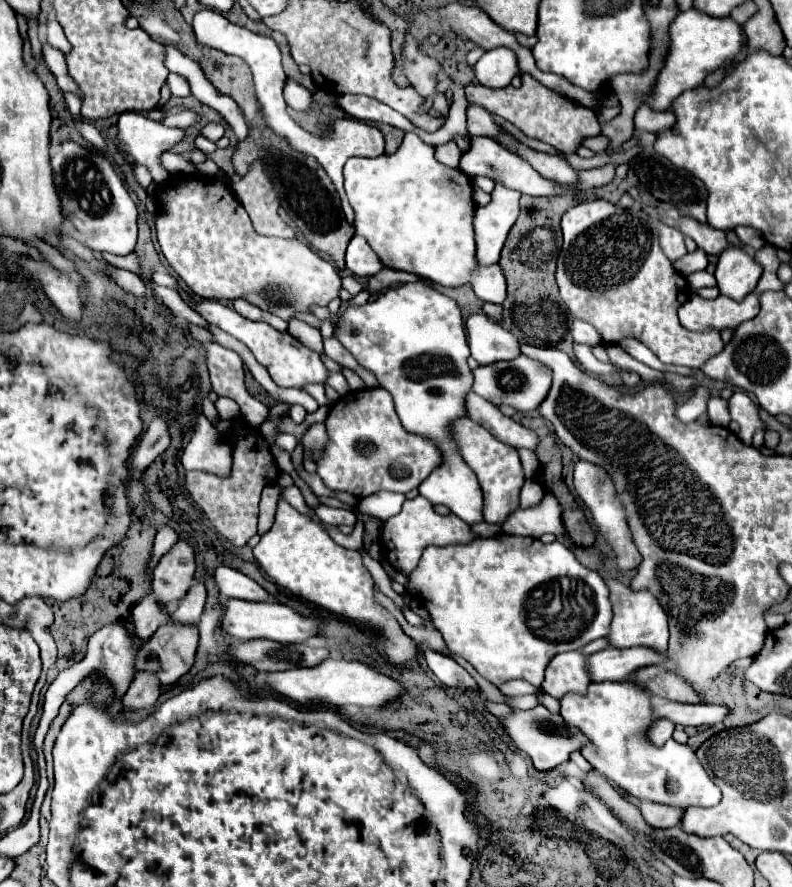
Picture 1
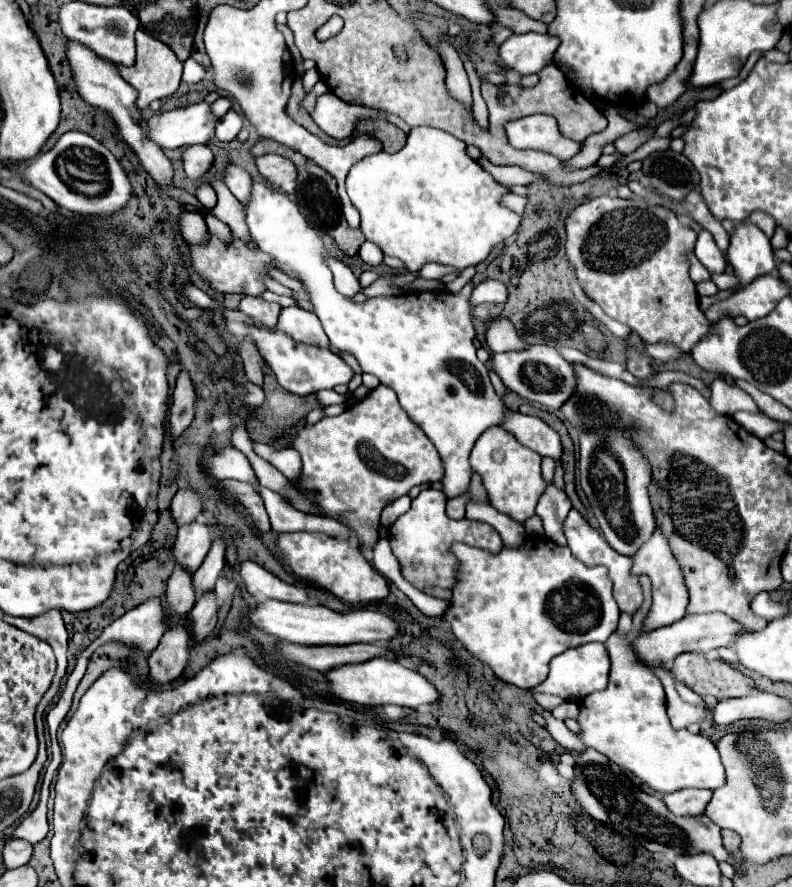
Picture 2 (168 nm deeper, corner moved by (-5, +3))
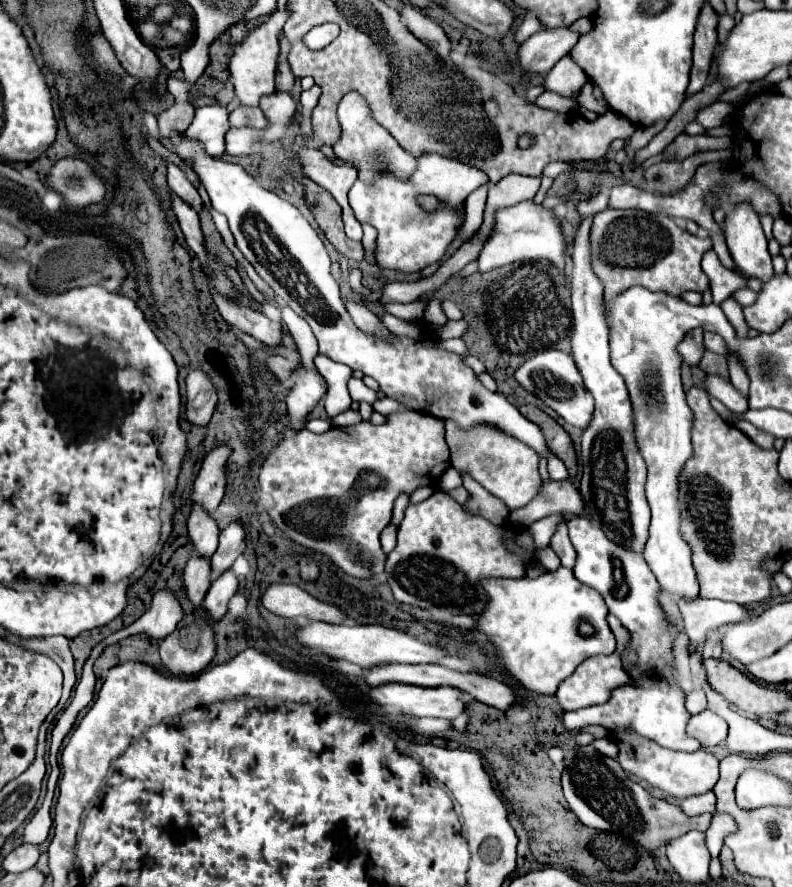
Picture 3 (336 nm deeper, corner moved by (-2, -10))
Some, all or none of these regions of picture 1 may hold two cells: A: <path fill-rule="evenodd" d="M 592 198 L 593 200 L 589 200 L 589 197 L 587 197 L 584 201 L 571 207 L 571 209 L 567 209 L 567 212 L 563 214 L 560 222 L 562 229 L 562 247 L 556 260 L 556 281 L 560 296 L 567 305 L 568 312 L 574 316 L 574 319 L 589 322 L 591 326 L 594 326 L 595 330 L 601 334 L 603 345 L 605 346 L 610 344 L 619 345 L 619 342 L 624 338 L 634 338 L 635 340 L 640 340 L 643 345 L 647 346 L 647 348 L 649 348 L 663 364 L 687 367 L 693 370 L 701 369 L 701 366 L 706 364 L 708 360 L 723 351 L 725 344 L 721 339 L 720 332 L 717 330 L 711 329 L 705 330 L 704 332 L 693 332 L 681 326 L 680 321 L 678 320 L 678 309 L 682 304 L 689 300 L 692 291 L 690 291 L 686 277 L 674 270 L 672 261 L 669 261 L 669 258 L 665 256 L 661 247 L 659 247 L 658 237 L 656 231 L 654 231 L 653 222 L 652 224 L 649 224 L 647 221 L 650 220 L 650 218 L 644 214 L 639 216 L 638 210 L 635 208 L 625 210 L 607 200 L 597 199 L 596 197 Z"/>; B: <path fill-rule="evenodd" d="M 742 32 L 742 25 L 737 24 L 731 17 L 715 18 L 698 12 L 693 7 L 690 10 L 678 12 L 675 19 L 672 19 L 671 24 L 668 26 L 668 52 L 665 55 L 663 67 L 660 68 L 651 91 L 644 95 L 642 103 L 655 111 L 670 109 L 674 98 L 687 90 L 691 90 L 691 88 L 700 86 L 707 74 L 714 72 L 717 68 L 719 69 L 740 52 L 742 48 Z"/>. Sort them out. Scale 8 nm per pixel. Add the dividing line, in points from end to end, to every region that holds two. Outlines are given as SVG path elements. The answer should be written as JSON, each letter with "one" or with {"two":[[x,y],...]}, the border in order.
{"A":"one","B":"one"}

